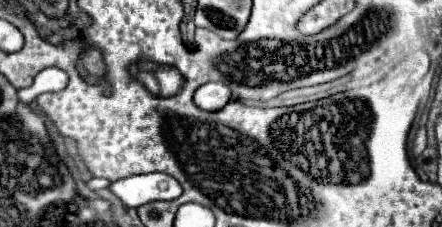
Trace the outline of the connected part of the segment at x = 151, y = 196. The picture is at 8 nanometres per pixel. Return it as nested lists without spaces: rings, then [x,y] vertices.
[[[138,174],[112,182],[110,190],[128,208],[138,208],[152,200],[174,200],[182,186],[170,174]]]

